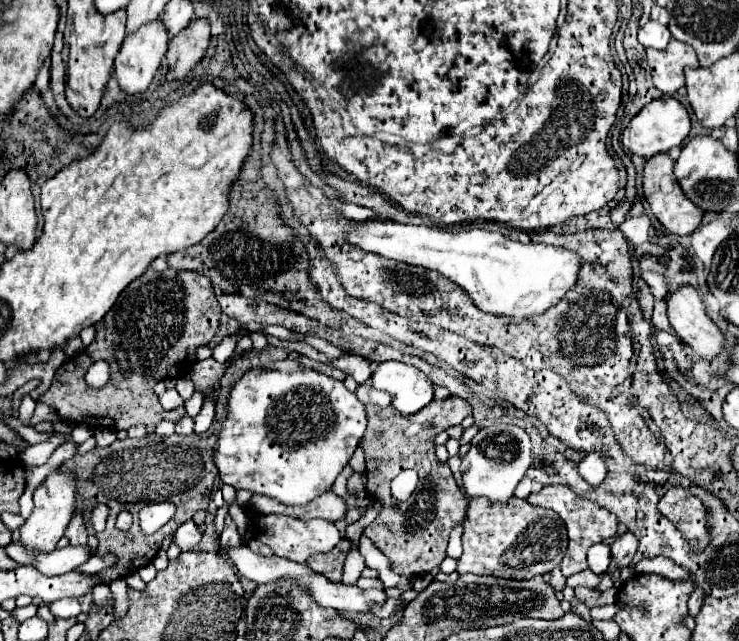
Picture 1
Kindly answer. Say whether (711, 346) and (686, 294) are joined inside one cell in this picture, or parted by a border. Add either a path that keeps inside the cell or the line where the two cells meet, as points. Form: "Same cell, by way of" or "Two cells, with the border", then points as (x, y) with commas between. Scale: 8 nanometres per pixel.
Same cell, by way of (698, 320)

